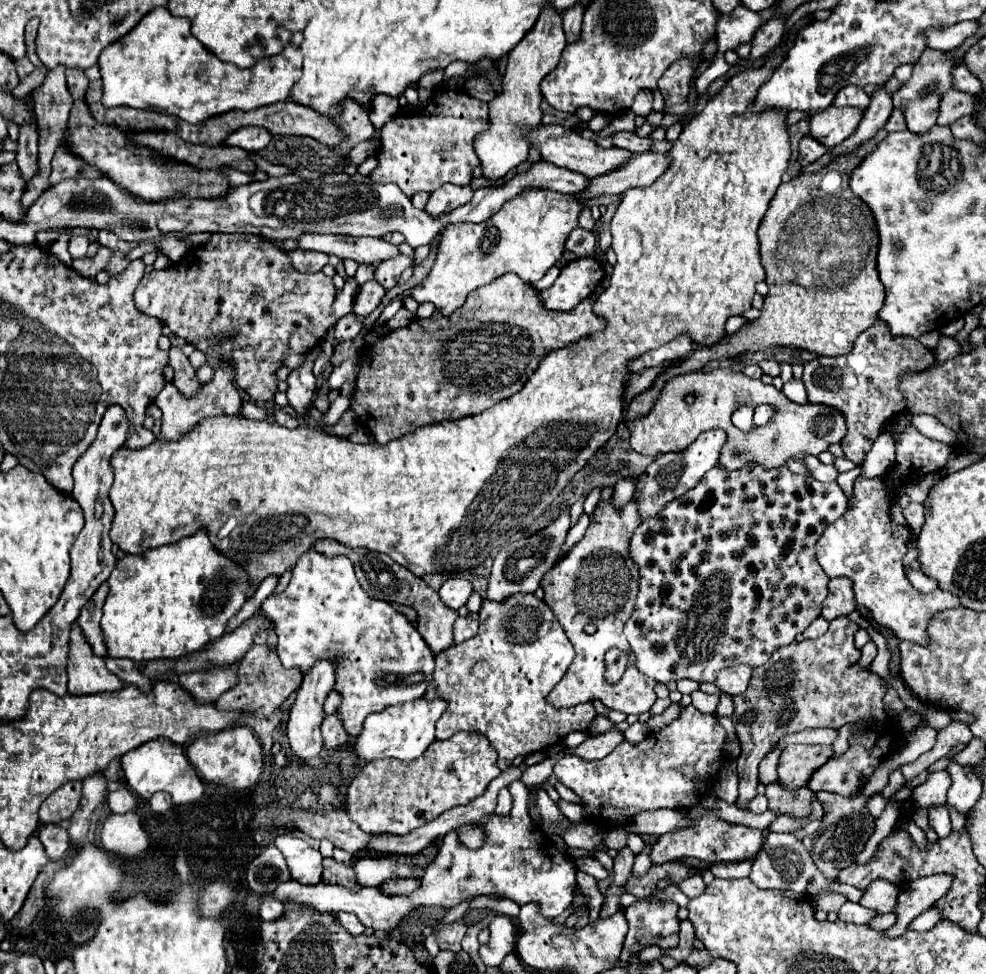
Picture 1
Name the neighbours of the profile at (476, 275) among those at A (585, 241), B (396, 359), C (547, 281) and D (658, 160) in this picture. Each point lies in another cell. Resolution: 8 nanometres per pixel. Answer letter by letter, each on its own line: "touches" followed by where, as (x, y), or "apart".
A: touches (567, 237)
B: touches (483, 285)
C: touches (543, 275)
D: touches (577, 199)

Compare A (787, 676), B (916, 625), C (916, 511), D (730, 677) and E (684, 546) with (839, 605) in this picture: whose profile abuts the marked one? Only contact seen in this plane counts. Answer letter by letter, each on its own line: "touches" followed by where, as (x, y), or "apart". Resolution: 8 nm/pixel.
A: touches (838, 616)
B: touches (852, 586)
C: apart
D: apart
E: touches (826, 596)

